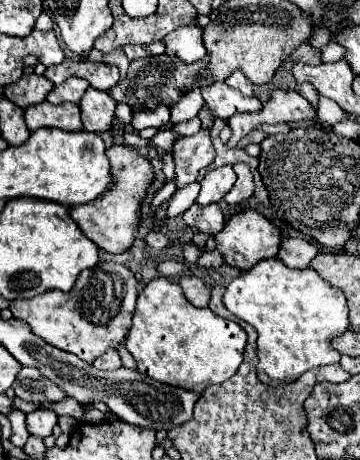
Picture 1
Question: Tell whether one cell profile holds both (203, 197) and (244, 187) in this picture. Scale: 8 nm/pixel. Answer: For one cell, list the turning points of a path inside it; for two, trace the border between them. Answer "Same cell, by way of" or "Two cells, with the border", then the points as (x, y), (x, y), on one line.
Two cells, with the border (223, 202), (224, 196), (226, 196), (226, 194), (230, 192), (230, 190), (234, 187), (234, 184), (237, 180), (237, 174), (234, 172), (233, 166)

